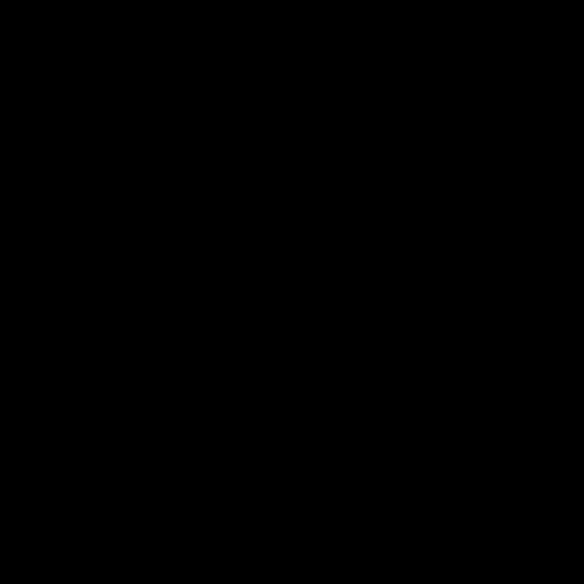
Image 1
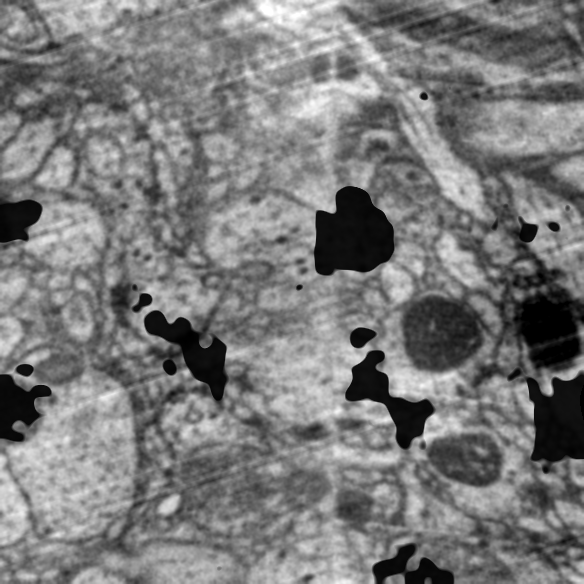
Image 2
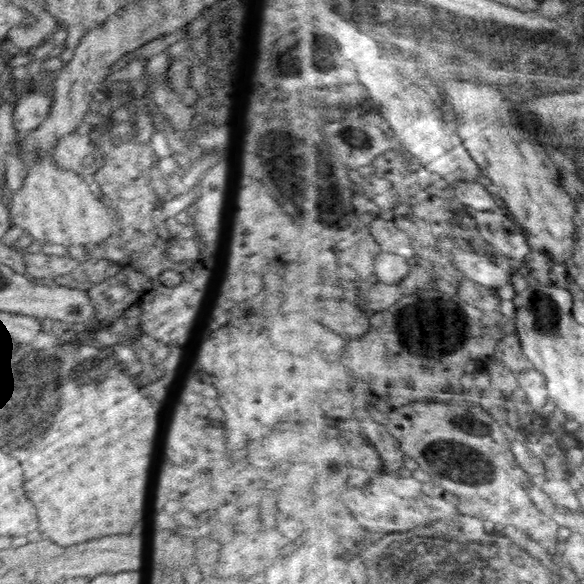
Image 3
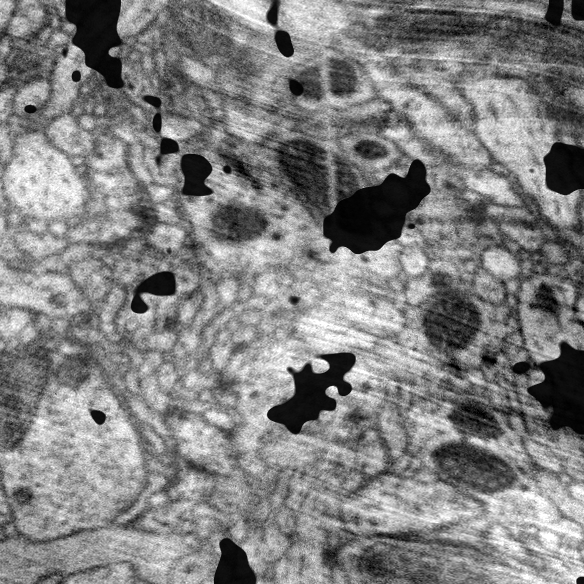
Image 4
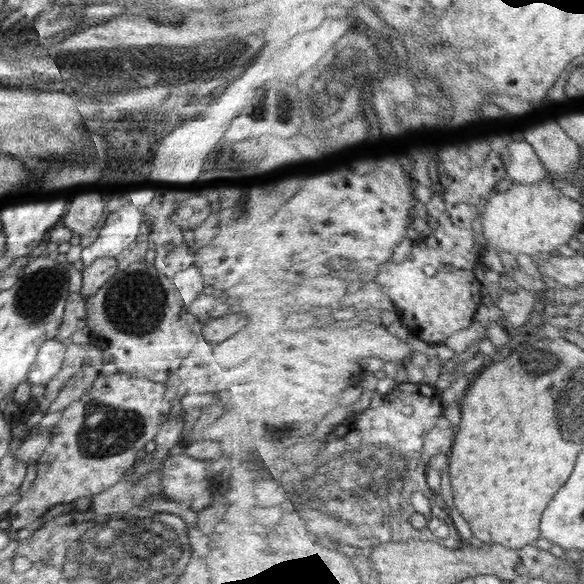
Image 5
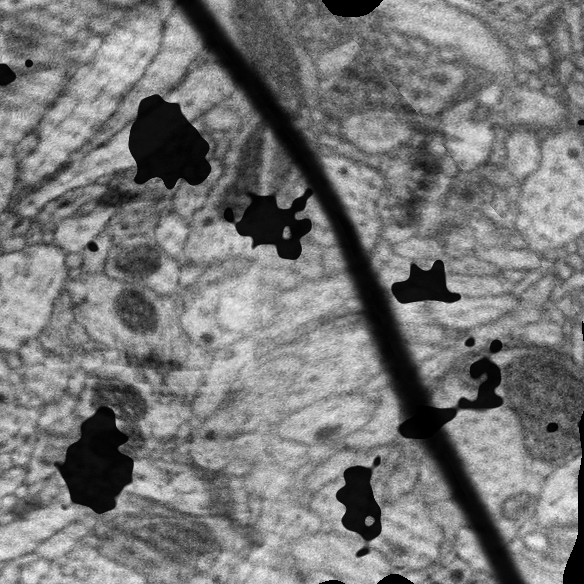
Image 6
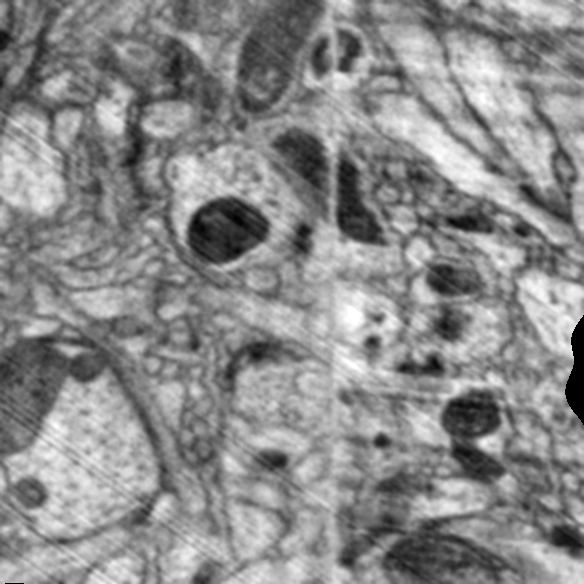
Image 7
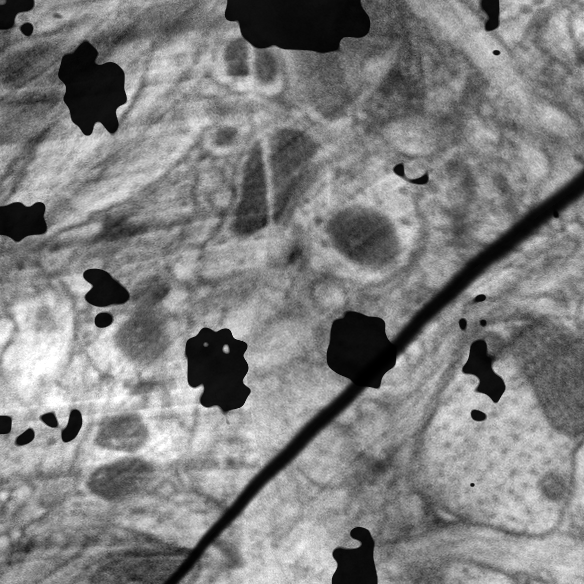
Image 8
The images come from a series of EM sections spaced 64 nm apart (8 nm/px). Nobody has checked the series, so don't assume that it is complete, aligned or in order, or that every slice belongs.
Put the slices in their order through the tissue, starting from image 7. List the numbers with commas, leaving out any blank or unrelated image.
7, 6, 8, 4, 3, 5, 2

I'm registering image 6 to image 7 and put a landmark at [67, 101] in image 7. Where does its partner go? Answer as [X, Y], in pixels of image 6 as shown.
[521, 120]

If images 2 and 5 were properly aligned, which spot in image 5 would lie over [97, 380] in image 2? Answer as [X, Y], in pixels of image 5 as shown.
[503, 373]

